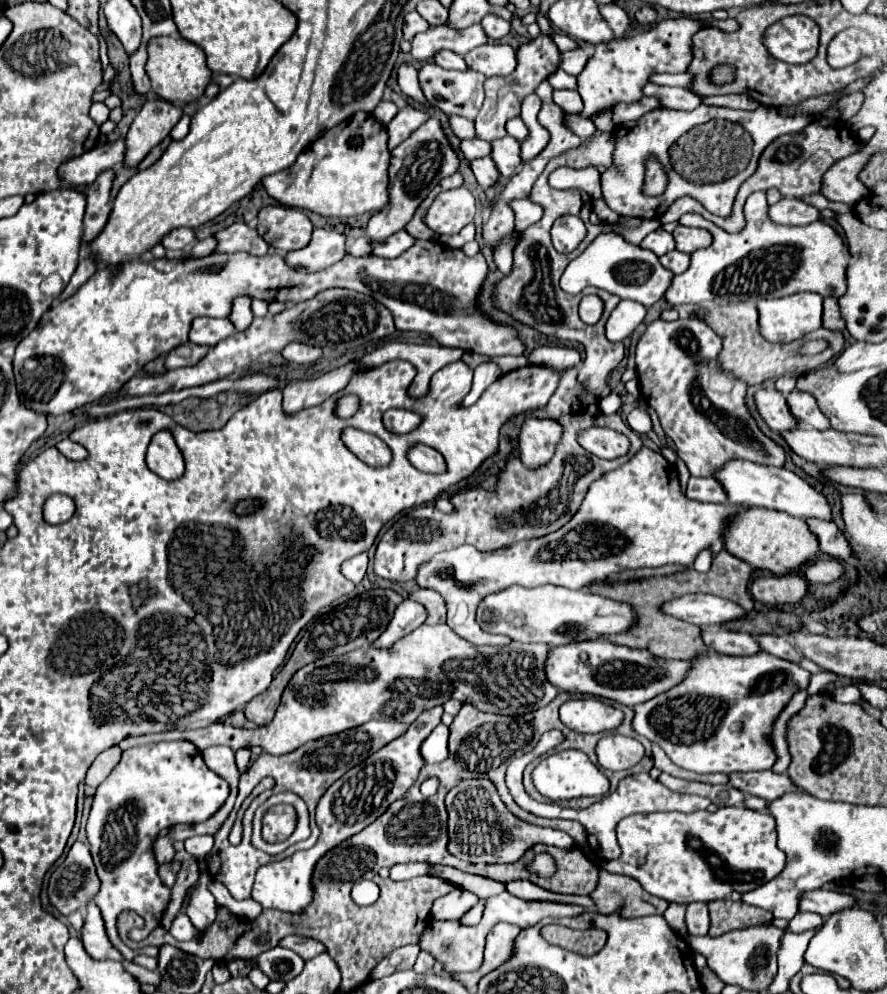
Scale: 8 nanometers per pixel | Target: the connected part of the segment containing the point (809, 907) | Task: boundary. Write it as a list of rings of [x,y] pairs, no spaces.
[[[813,890],[805,892],[799,904],[799,910],[803,912],[815,912],[825,918],[829,918],[835,912],[841,912],[845,908],[857,908],[857,900],[851,894],[835,892],[835,890]]]

